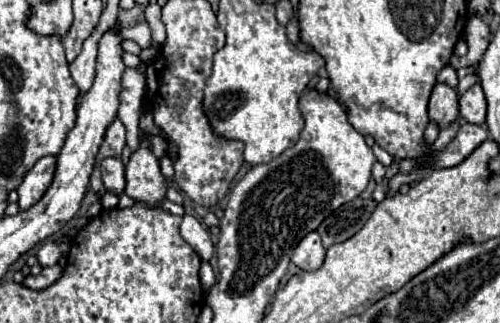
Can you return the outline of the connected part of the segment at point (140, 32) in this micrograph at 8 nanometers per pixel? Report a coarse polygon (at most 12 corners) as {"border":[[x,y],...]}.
{"border":[[148,22],[124,28],[120,34],[138,42],[140,48],[152,46]]}

